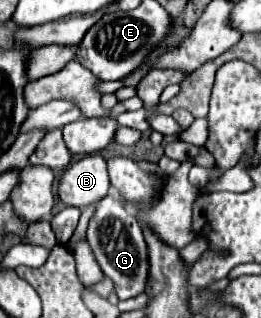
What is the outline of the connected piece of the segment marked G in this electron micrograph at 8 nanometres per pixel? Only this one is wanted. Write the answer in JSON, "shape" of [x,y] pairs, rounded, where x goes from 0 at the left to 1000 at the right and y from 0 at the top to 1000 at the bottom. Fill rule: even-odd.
{"shape":[[[410,613],[372,638],[364,676],[341,689],[333,764],[387,840],[387,852],[441,890],[441,921],[456,940],[502,940],[548,921],[571,871],[571,814],[563,770],[548,758],[540,701],[525,682],[456,632],[441,613]]]}

